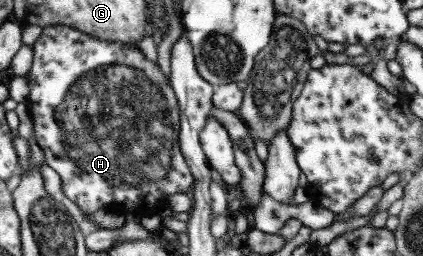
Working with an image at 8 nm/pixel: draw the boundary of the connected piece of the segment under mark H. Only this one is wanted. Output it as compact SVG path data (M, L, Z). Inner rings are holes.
M68 26L44 27L41 36L33 44L33 62L30 71L26 74L30 84L30 93L26 99L34 122L34 136L45 155L45 162L59 173L62 191L67 199L74 202L84 214L94 214L98 210L110 209L114 213L133 215L140 219L151 212L157 213L166 206L168 196L182 193L191 196L194 186L192 175L185 157L182 155L179 144L179 103L175 91L169 84L168 77L164 76L156 62L148 60L138 45L112 43L90 37Z

